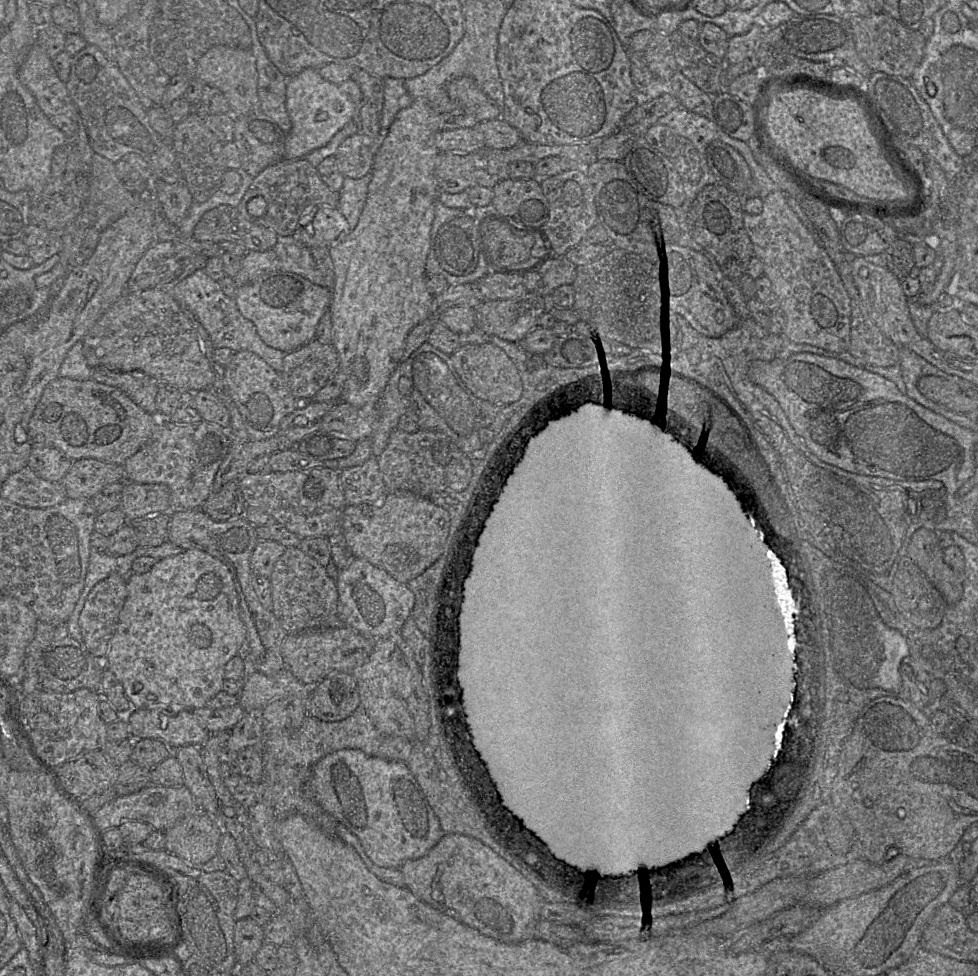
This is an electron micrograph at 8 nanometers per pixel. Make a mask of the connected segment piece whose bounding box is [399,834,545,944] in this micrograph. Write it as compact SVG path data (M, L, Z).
M445 834L424 856L399 867L405 887L440 912L506 944L534 938L543 898L533 884L479 840Z

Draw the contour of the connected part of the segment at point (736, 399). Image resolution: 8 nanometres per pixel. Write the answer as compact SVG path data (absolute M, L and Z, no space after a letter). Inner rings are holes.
M683 320L682 355L663 357L649 350L632 348L625 356L597 364L599 368L621 371L643 364L664 365L684 372L684 375L721 396L746 423L753 443L768 465L793 516L798 538L843 565L884 574L896 561L910 525L910 515L917 514L920 502L925 506L933 502L933 498L926 495L936 493L938 488L943 488L943 483L936 480L902 482L863 476L820 460L796 433L775 397L748 376L753 361L774 360L785 340L783 333L758 338L739 326L720 337L707 337ZM911 497L918 500L908 507Z

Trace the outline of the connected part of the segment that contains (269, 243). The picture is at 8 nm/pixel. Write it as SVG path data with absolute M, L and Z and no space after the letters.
M220 205L207 211L195 226L193 238L199 242L228 241L249 251L273 249L278 235L273 230L249 222L237 207Z

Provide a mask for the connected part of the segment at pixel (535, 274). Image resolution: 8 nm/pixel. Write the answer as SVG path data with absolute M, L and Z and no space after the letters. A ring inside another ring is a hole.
M553 256L542 267L521 274L528 292L545 296L563 284L572 284L576 277L577 266L564 256Z

